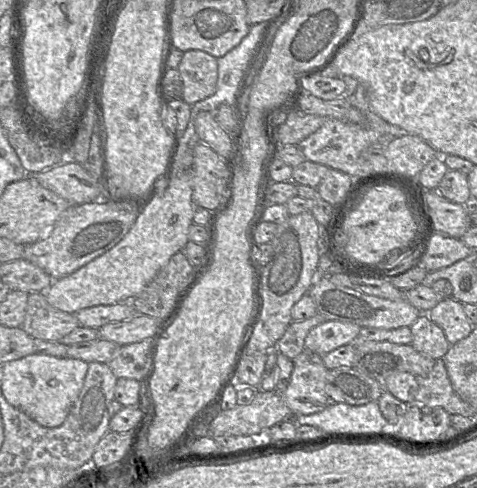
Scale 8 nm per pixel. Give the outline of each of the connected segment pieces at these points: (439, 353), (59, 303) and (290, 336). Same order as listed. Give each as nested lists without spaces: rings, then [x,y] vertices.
[[[421,313],[410,326],[412,332],[411,345],[419,352],[442,359],[450,348],[443,330],[434,323],[427,313]]]
[[[192,167],[190,173],[174,174],[168,189],[141,209],[133,226],[116,245],[75,272],[52,281],[45,291],[48,303],[61,311],[75,313],[83,308],[130,302],[157,276],[170,259],[176,253],[181,252],[188,243],[189,228],[193,223],[195,209],[199,207],[195,206],[192,200],[192,192]]]
[[[319,313],[304,321],[292,321],[278,341],[276,350],[293,360],[305,349],[305,338],[309,331],[326,321],[326,318]]]

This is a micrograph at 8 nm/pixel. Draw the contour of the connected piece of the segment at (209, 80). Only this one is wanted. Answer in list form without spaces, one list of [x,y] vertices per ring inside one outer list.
[[[201,50],[185,51],[177,67],[182,82],[182,100],[190,106],[216,92],[217,58]]]

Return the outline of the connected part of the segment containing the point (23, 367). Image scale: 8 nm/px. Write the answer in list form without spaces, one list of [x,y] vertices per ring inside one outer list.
[[[33,353],[9,361],[1,366],[3,396],[9,404],[23,411],[38,424],[48,428],[58,427],[66,419],[83,387],[88,364],[76,358],[43,353]]]

